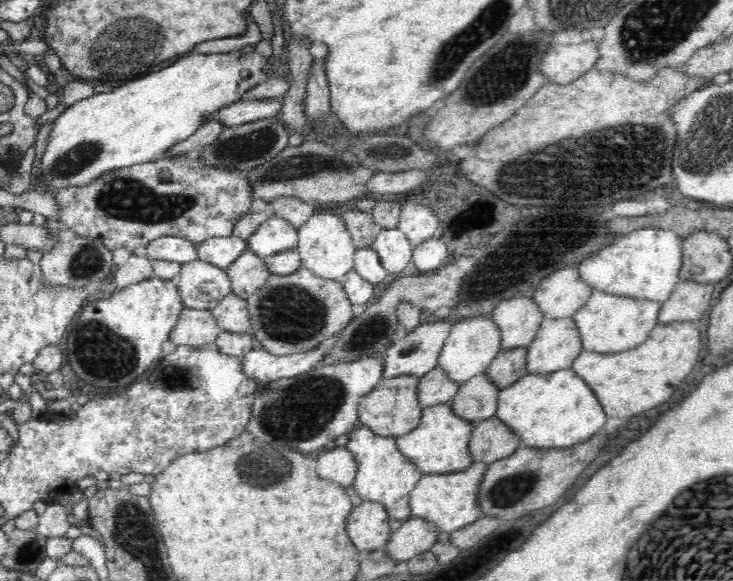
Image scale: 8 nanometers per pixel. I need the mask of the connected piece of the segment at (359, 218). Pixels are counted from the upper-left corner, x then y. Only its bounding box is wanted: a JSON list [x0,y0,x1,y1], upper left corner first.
[341,210,383,250]

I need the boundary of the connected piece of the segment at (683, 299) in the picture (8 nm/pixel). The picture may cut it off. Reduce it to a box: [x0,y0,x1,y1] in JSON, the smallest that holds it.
[657,280,714,324]

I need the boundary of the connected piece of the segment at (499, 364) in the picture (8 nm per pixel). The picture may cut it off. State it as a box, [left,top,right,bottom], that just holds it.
[485,345,528,389]

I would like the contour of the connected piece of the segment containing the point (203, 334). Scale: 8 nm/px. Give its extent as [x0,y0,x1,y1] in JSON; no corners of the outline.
[169,309,221,346]

